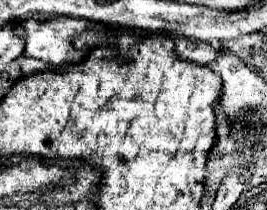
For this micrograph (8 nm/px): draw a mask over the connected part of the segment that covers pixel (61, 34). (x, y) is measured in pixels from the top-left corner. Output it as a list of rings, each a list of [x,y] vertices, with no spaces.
[[[28,18],[22,20],[22,32],[24,32],[24,56],[38,58],[52,66],[62,66],[68,62],[78,62],[84,56],[84,50],[78,50],[72,46],[72,36],[94,28],[98,30],[98,24],[92,24],[88,20],[70,18],[68,20],[36,20]]]

